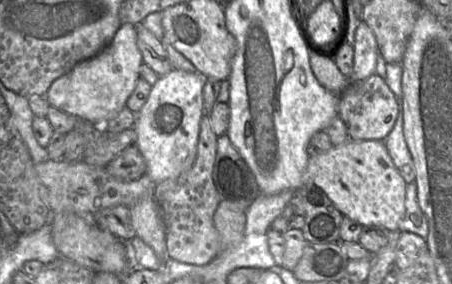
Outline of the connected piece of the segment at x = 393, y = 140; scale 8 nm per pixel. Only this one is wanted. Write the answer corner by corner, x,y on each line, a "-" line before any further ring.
396,96
396,101
398,104
398,116
392,130
384,139
384,144
395,167
405,182
409,184
415,181
416,171
404,138
402,99

